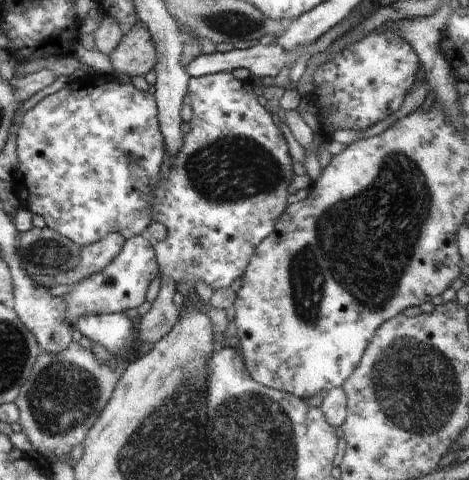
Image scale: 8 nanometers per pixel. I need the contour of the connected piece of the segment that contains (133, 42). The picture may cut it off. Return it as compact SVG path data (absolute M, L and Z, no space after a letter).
M142 23L132 26L109 56L113 72L123 72L131 78L145 76L156 63L156 48L147 27Z

